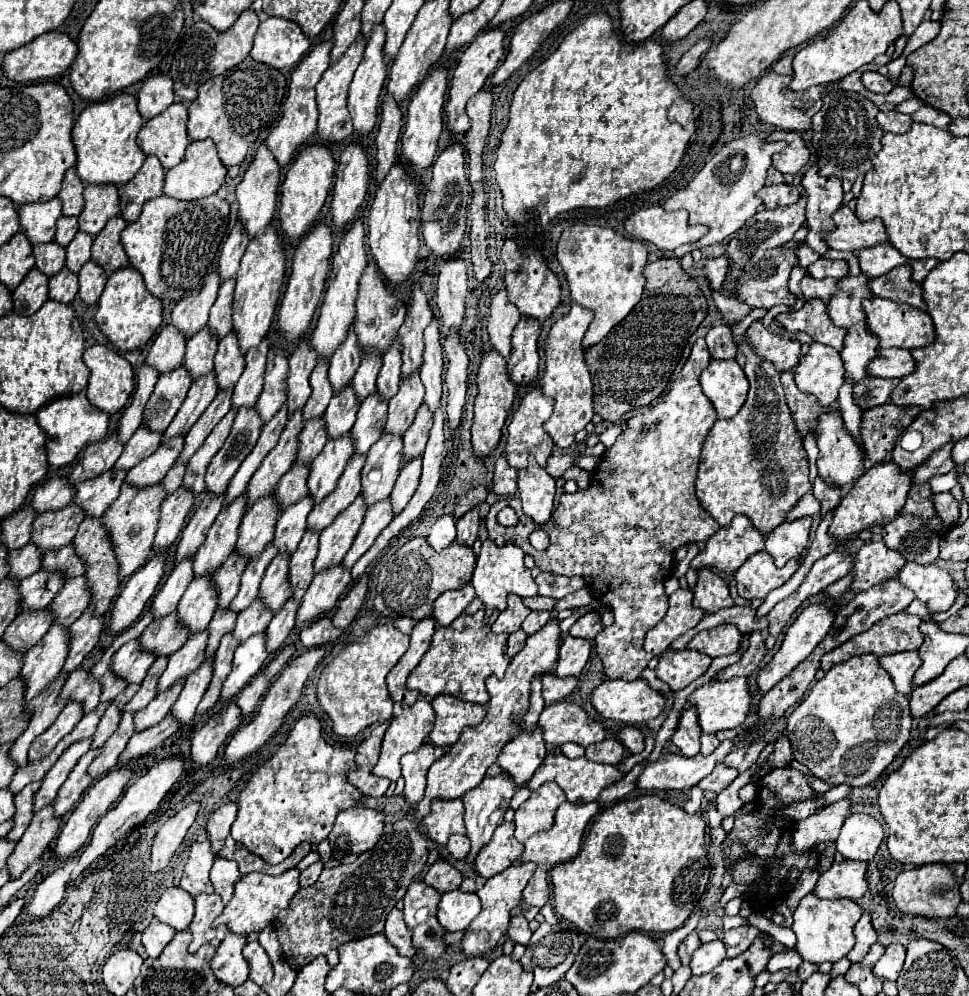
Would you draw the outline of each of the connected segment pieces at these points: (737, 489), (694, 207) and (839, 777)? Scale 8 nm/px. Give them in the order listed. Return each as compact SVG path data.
M745 340L739 350L747 356L743 370L751 388L741 410L729 420L717 420L709 430L701 450L695 496L719 526L727 526L735 514L743 514L761 534L767 534L809 490L809 464L773 364L753 354Z
M747 136L725 144L703 168L695 174L695 178L687 184L687 188L673 194L663 208L665 210L687 210L689 222L709 226L707 234L701 242L691 244L693 250L701 250L705 246L723 242L727 236L737 232L755 212L761 200L755 196L765 186L765 176L771 166L771 156L785 148L785 142L763 142L759 136Z
M875 654L835 664L787 718L793 758L833 786L871 784L905 746L911 734L909 698L899 694Z

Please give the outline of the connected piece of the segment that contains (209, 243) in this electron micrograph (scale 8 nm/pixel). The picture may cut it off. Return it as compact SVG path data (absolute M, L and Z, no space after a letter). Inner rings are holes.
M159 196L145 202L137 222L121 232L121 244L135 270L141 272L147 290L157 298L181 300L207 276L225 238L229 224L229 204L221 198L207 196L201 200L181 202Z

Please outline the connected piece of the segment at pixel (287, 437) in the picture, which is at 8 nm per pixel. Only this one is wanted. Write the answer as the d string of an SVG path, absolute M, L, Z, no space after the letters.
M299 408L287 422L277 446L265 456L259 470L253 474L247 486L247 506L251 506L257 498L267 496L275 490L281 476L295 462L295 446L299 446L299 430L303 430L303 408Z

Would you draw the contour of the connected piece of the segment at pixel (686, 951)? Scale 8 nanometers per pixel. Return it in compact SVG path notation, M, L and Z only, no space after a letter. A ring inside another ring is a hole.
M691 932L691 934L681 942L681 946L679 946L679 958L681 958L681 962L683 962L683 964L689 964L691 954L693 954L699 946L701 946L701 942L699 942L697 932Z

